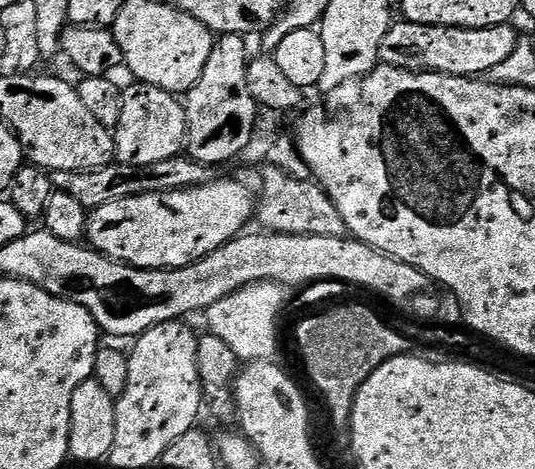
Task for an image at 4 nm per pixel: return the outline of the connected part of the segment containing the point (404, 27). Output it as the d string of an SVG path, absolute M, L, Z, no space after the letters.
M409 20L393 23L382 38L380 64L389 64L407 72L441 72L451 76L473 78L491 74L494 66L506 62L514 54L518 33L511 23L489 28L455 28L454 26L426 26Z

